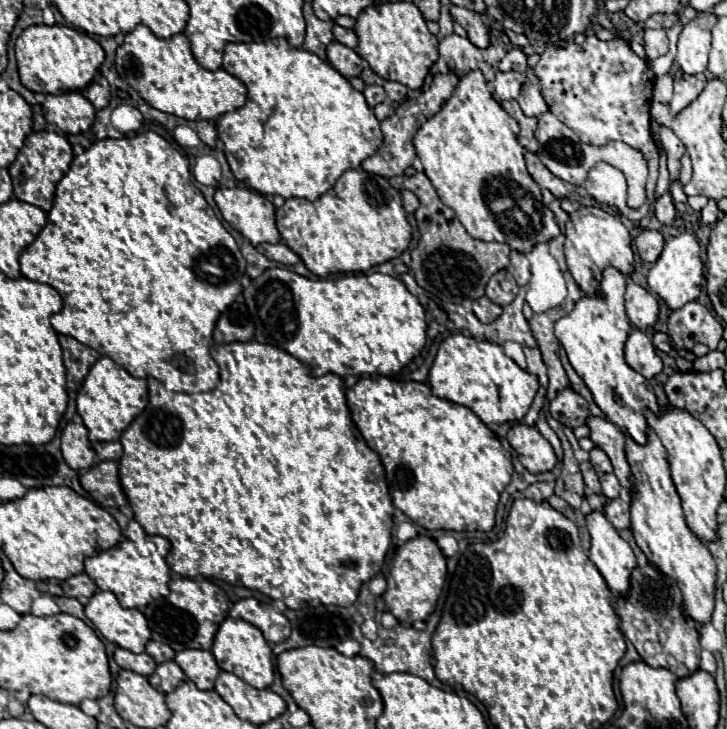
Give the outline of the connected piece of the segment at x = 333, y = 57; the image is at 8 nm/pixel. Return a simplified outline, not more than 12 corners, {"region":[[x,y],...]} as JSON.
{"region":[[340,42],[326,48],[330,64],[346,78],[360,76],[362,58]]}

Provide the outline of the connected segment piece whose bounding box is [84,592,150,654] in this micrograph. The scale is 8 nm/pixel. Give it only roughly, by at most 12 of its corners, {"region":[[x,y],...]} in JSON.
{"region":[[96,592],[84,612],[106,640],[134,654],[150,628],[140,610]]}

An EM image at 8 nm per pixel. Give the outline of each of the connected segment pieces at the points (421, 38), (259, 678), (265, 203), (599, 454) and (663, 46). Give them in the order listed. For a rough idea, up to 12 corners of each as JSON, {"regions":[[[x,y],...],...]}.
{"regions":[[[412,2],[356,18],[358,54],[420,90],[438,46]],[[228,616],[212,654],[254,688],[274,682],[270,644]],[[216,188],[222,218],[254,246],[280,242],[276,208],[250,188]],[[600,448],[590,450],[596,472],[612,472],[608,456]],[[646,30],[644,48],[650,60],[668,52],[666,30]]]}

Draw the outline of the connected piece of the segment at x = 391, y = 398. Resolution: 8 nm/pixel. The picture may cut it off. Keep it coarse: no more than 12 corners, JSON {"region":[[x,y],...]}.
{"region":[[424,382],[346,398],[398,510],[488,532],[514,466],[470,408]]}

